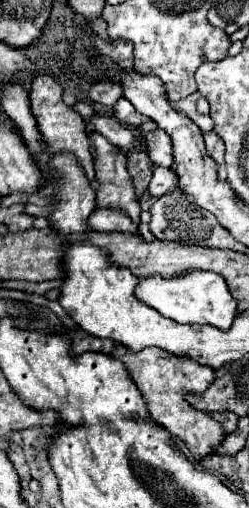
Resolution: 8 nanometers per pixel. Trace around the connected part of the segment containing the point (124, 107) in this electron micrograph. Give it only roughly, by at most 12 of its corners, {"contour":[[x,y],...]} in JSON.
{"contour":[[125,97],[117,101],[115,115],[131,127],[143,125],[149,117],[135,111]]}

